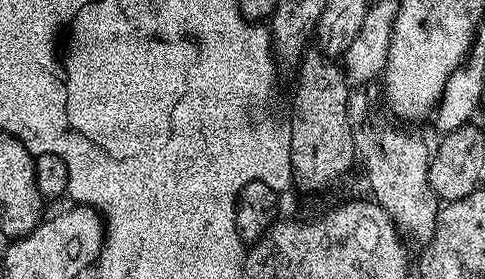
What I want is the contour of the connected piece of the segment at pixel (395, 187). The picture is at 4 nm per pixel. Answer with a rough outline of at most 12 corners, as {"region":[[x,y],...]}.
{"region":[[366,123],[354,149],[373,202],[407,240],[429,243],[440,212],[431,148]]}

